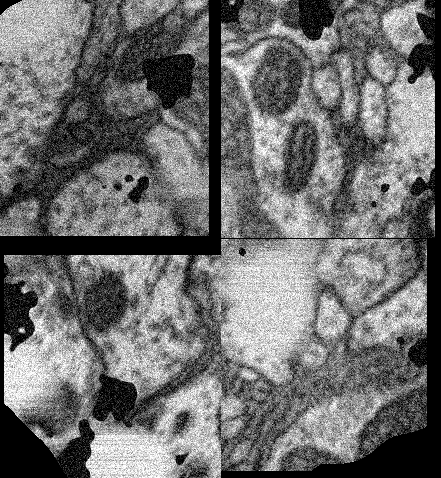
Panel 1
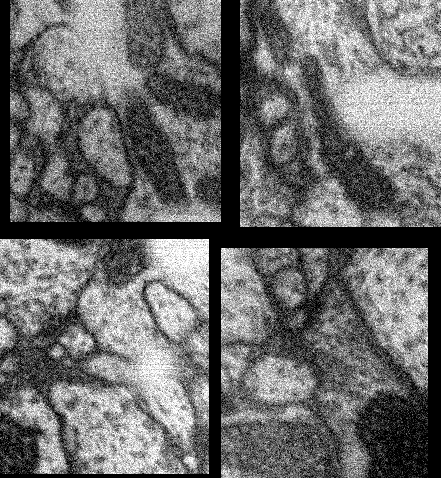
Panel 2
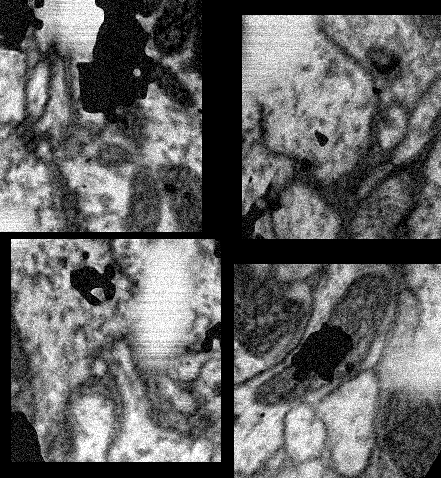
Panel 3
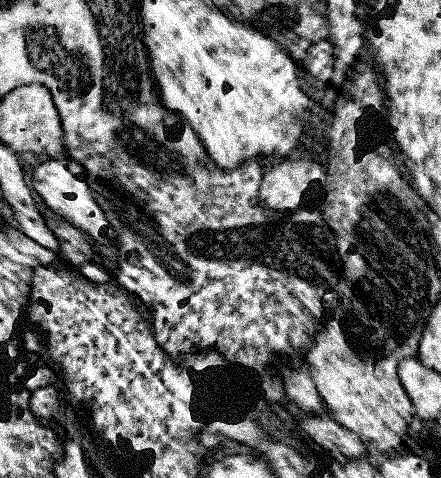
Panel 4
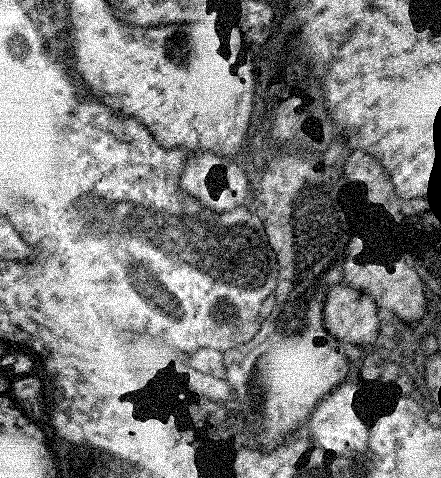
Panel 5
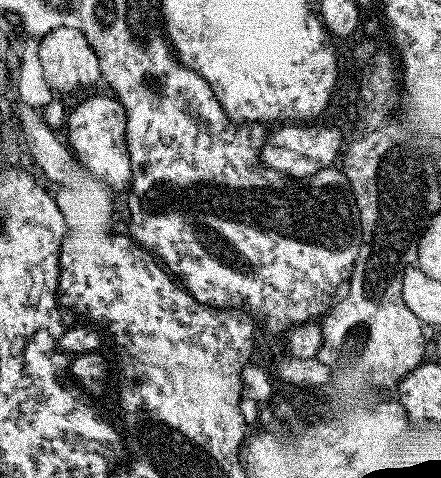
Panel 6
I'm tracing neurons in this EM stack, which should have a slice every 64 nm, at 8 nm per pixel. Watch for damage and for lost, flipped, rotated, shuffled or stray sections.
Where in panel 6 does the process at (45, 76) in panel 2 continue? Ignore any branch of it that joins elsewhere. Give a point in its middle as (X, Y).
(67, 62)

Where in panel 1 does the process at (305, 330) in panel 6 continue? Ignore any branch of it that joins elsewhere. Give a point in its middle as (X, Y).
(327, 87)

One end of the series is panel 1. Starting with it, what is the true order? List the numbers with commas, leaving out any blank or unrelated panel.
1, 5, 6, 3, 4, 2

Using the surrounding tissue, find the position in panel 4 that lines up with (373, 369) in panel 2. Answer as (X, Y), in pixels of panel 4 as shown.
(382, 160)

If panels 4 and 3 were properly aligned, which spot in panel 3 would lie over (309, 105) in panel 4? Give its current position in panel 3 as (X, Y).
(363, 155)

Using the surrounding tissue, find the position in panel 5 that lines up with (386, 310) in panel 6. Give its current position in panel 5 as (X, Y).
(304, 338)

